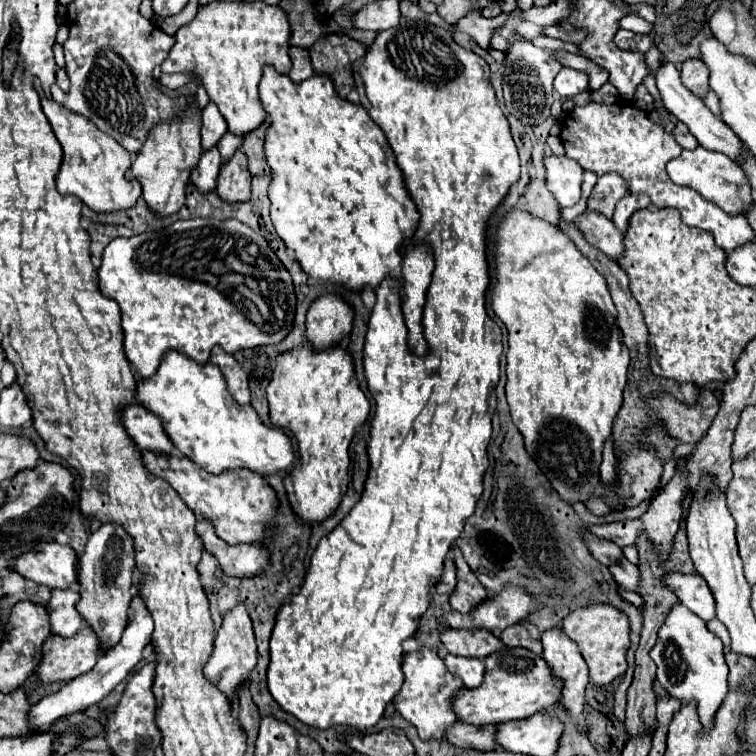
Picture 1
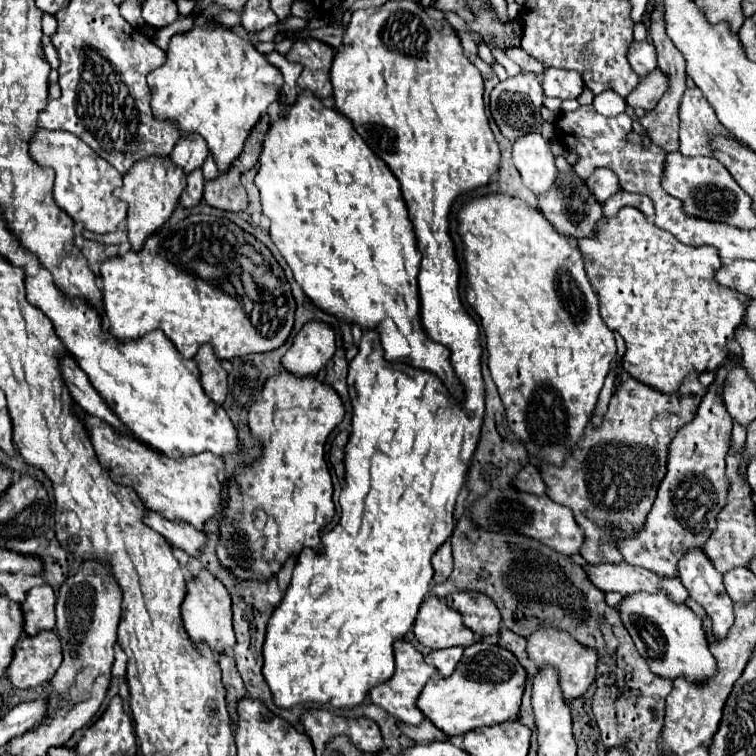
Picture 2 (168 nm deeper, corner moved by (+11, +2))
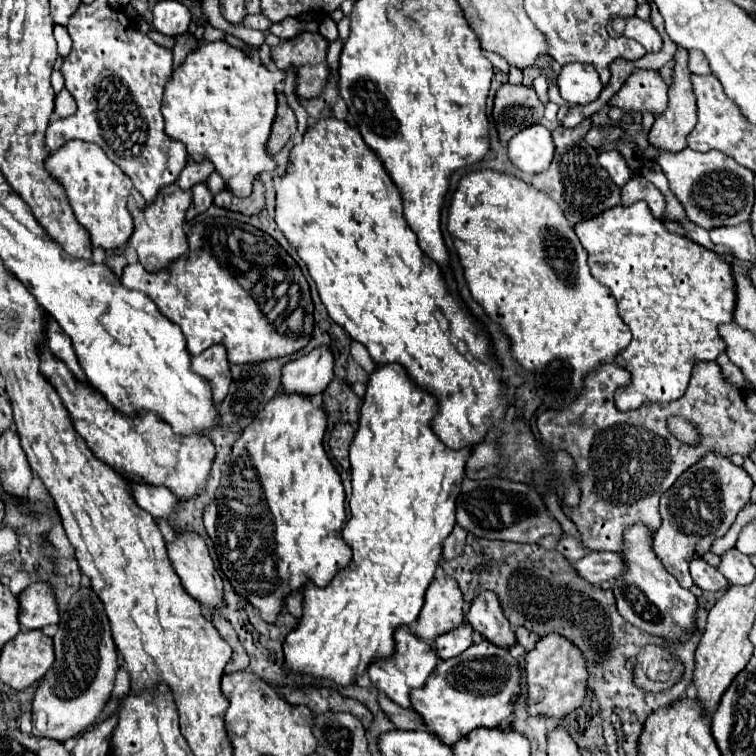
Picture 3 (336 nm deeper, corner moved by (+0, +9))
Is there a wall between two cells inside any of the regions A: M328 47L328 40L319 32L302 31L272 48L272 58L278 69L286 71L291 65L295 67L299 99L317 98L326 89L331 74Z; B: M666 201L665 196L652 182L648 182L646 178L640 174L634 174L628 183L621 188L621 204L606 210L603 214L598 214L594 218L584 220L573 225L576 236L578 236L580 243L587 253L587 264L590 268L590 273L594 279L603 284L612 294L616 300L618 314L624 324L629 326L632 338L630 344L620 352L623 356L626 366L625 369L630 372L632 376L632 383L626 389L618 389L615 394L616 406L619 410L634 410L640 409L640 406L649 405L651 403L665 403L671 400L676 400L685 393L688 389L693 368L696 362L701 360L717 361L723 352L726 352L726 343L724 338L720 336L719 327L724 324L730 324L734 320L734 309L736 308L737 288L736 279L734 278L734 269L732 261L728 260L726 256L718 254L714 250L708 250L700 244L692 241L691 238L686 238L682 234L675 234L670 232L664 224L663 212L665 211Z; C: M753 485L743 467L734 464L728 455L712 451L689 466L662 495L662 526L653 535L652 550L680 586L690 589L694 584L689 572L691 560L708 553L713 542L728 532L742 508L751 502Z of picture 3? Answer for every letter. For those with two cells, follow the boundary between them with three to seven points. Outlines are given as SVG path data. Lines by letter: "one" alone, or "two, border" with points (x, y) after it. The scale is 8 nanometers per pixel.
A: one
B: two, border (621, 204), (627, 205), (634, 201), (642, 200), (656, 217), (662, 217)
C: one

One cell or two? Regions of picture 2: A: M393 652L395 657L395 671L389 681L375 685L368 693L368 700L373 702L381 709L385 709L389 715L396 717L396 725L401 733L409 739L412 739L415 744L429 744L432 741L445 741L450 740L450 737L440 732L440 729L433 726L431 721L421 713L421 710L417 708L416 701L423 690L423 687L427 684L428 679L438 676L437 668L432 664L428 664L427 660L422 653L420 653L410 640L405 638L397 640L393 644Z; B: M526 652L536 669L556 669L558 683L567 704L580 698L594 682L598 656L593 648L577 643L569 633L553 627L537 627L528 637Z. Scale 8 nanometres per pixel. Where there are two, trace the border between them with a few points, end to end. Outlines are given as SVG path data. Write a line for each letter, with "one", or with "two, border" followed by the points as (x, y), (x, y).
A: two, border (425, 718), (417, 724), (408, 724), (401, 720), (396, 720)
B: one

